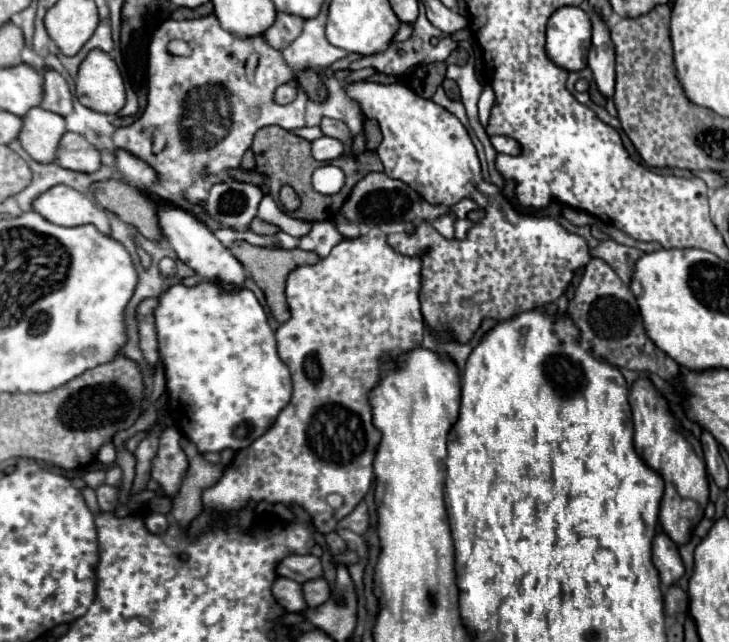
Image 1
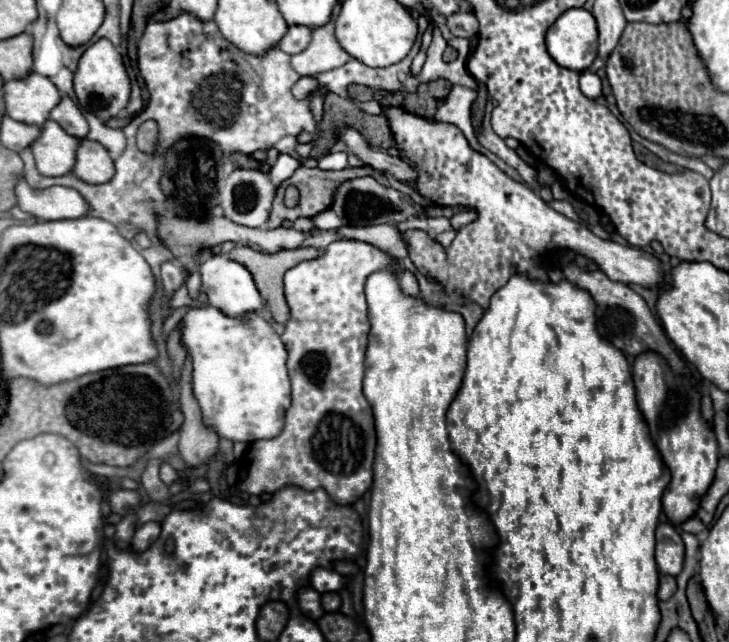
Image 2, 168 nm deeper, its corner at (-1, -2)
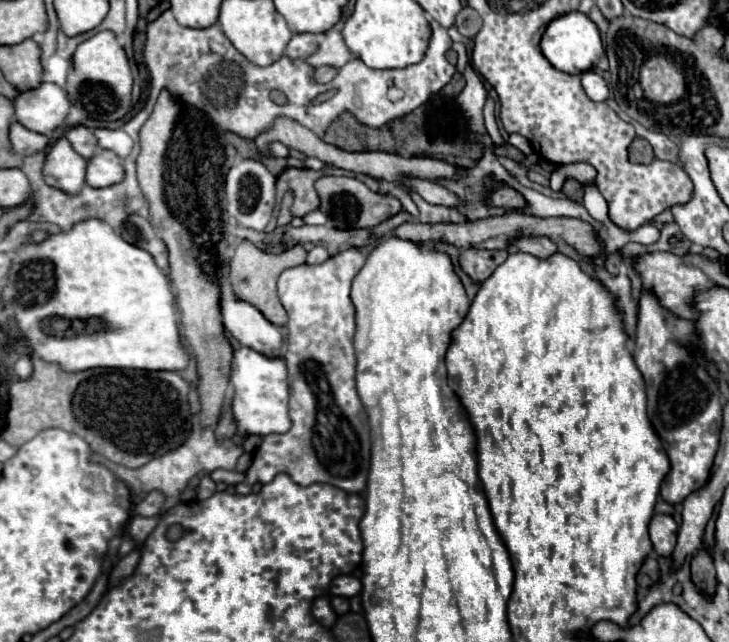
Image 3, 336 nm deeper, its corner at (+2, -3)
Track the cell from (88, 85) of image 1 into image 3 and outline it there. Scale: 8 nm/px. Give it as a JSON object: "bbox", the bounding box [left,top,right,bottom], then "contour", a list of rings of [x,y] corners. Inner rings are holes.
{"bbox":[65,31,133,121],"contour":[[[99,31],[77,45],[65,85],[65,91],[77,109],[83,109],[91,119],[117,121],[131,109],[131,87],[133,77],[129,59],[113,31]]]}

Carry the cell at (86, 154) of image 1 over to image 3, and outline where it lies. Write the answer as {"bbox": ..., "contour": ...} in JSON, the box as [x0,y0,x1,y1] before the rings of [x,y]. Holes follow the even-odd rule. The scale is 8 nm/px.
{"bbox":[87,149,125,187],"contour":[[[101,149],[97,157],[89,159],[87,163],[87,185],[91,187],[111,187],[125,179],[125,169],[121,159],[113,151]]]}

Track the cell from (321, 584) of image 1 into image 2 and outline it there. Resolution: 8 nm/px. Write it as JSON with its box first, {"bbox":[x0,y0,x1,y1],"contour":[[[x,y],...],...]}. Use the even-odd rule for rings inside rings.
{"bbox":[322,592,340,612],"contour":[[[326,592],[322,594],[322,608],[326,612],[336,612],[340,608],[340,596],[336,592]]]}

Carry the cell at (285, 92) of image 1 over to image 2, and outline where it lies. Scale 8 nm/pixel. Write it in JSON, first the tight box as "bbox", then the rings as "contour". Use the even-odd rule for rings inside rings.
{"bbox":[292,76,318,100],"contour":[[[304,76],[304,78],[300,78],[300,80],[292,86],[292,96],[294,96],[296,100],[304,100],[304,98],[308,98],[316,88],[318,88],[316,78]]]}

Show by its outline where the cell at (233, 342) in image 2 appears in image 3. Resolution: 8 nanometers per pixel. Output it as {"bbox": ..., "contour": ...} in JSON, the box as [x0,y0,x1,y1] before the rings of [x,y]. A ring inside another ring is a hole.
{"bbox":[233,347,291,435],"contour":[[[249,347],[235,349],[233,355],[233,417],[237,421],[239,435],[269,435],[269,433],[285,433],[291,429],[289,419],[289,387],[287,387],[287,367],[283,359],[269,359]]]}

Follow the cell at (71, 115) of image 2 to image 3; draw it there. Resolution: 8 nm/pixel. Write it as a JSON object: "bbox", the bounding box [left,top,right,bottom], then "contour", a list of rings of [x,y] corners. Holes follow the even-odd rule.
{"bbox":[65,127,99,159],"contour":[[[73,127],[67,131],[65,137],[73,145],[73,149],[85,159],[91,159],[99,151],[99,143],[93,135],[93,129],[89,129],[89,127]]]}

